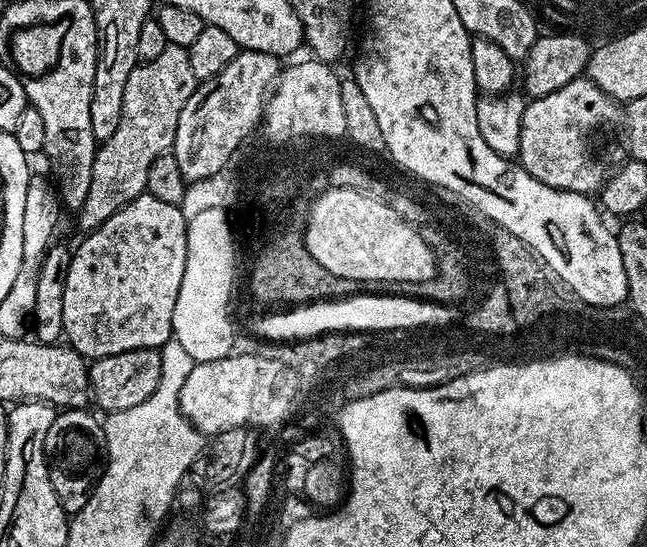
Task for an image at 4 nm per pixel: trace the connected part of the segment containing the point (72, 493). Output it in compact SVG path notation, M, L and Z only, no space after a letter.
M66 408L57 411L54 422L50 422L50 430L46 434L44 453L48 459L50 486L54 486L54 494L66 514L75 514L90 502L90 494L96 489L97 482L102 478L104 465L108 463L108 443L104 433L104 425L91 416L91 411L82 408Z

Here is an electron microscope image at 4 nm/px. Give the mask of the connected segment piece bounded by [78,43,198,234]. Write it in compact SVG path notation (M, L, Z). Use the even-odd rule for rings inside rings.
M169 43L154 62L137 63L136 68L130 70L122 97L122 119L118 121L118 130L97 147L94 174L90 174L90 190L86 193L86 202L82 202L78 209L81 233L94 231L118 214L118 210L134 202L134 198L147 193L146 177L150 174L150 166L154 158L171 149L182 106L186 106L190 94L194 94L197 83L188 49Z

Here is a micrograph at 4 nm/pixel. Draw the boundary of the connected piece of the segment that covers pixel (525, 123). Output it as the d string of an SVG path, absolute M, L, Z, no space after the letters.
M581 78L562 86L562 90L554 90L554 94L546 94L529 99L524 105L521 122L521 144L518 163L525 168L538 182L551 188L567 192L599 193L604 186L606 171L604 160L600 155L604 152L604 127L622 112L621 105L607 96L593 80Z

